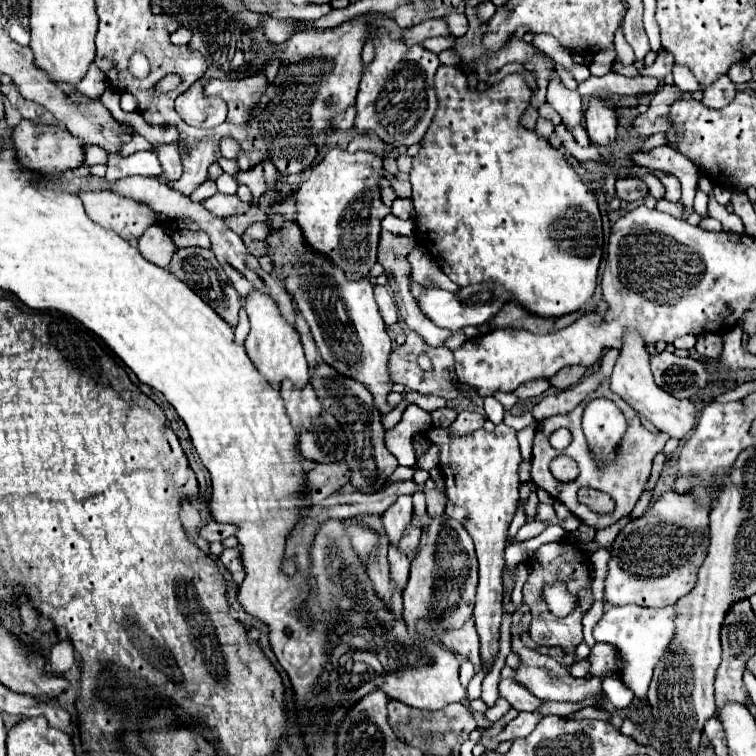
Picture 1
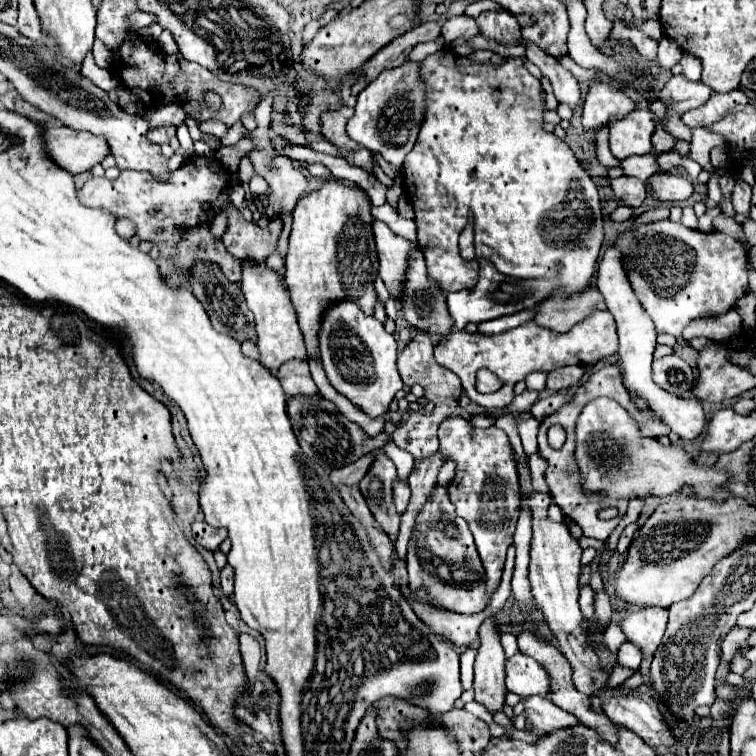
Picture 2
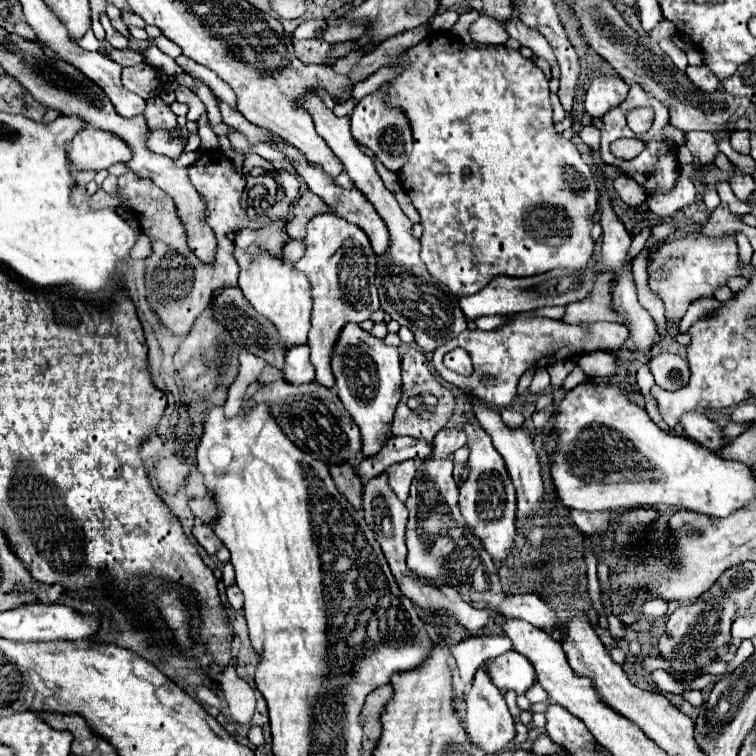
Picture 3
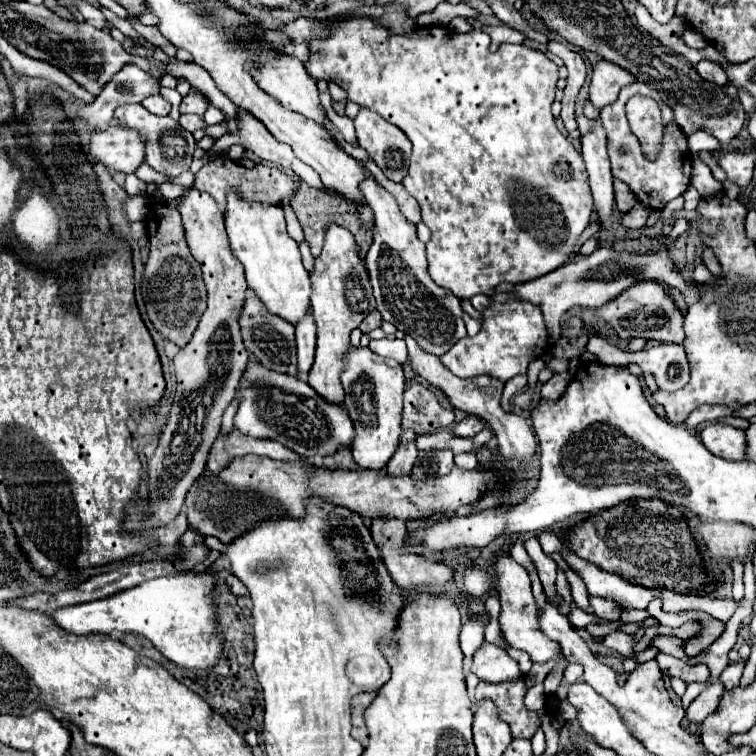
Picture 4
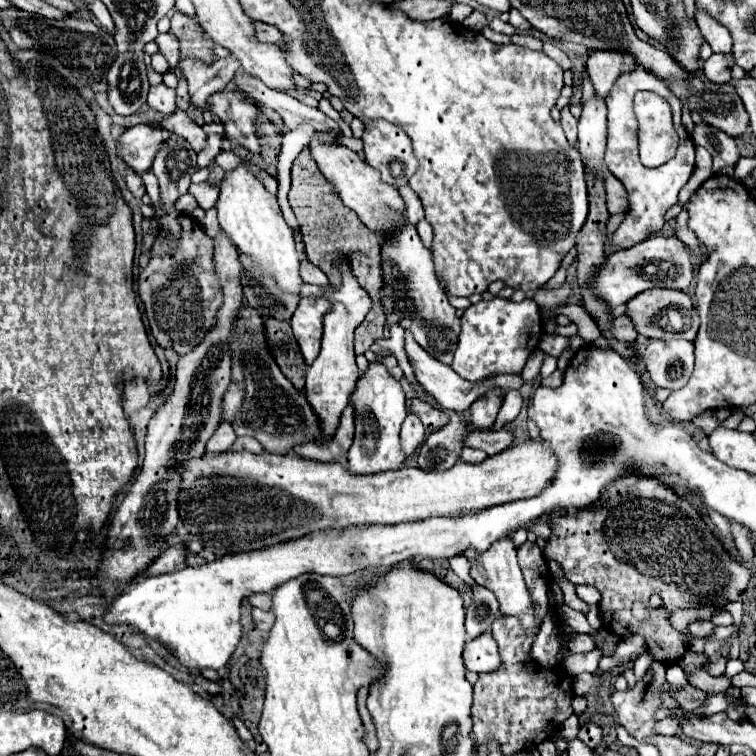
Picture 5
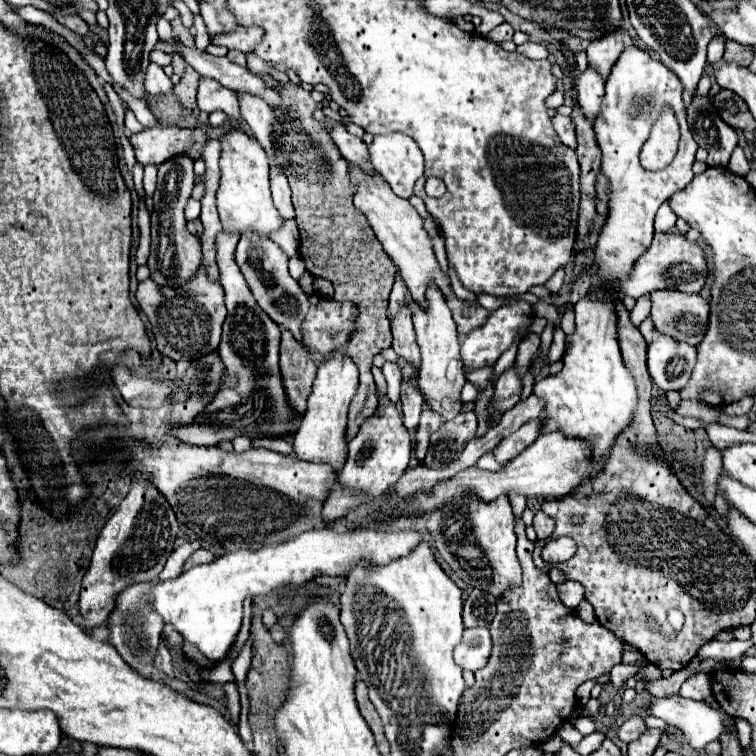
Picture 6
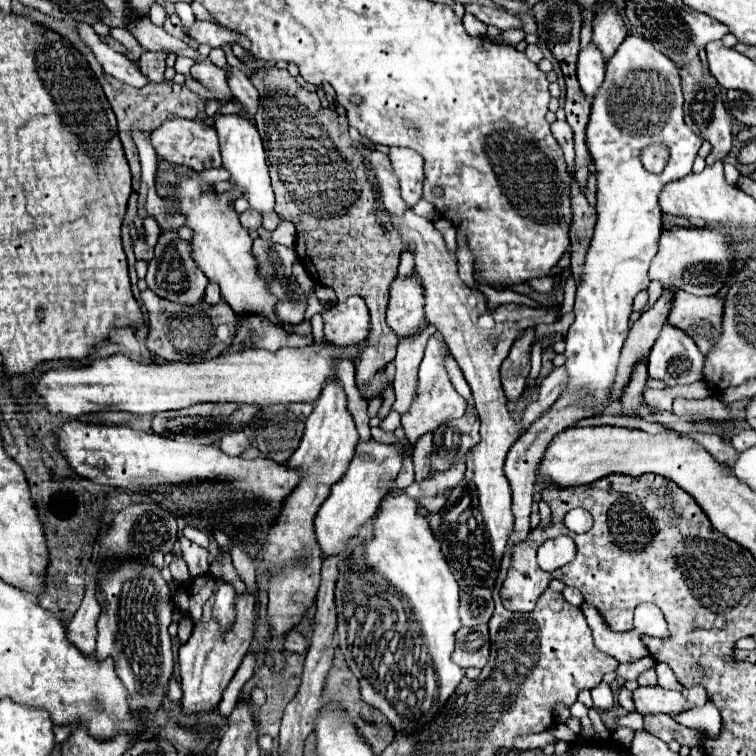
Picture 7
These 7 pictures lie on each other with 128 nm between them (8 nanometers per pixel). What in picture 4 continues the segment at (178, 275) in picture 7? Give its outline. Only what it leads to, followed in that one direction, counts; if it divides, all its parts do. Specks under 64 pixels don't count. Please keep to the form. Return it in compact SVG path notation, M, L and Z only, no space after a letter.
M122 104L114 110L114 118L118 118L122 124L126 124L128 128L136 130L142 138L144 138L144 144L146 144L146 162L174 178L182 172L186 172L190 168L190 162L192 162L192 152L194 152L194 138L188 130L184 130L176 120L172 120L170 116L166 118L160 118L160 116L152 116L142 104Z

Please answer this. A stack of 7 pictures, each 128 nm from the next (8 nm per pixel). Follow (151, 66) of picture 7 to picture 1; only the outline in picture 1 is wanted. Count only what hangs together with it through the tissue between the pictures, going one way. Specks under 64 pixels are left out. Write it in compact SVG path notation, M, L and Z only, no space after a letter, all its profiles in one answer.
M164 144L158 148L158 160L162 164L162 178L174 182L182 176L182 166L180 166L180 156L176 144Z

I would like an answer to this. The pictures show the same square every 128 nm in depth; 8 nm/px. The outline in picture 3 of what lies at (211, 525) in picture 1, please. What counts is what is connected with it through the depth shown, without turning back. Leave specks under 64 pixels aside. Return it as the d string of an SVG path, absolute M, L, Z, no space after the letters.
M196 524L192 530L194 538L198 540L198 544L208 552L208 554L216 554L224 544L222 540L212 532L212 528L208 524Z

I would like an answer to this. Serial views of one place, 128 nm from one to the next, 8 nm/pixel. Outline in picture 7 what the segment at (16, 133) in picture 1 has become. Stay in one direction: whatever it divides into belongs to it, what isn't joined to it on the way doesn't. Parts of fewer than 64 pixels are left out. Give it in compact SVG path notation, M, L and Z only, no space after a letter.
M168 120L160 128L156 128L150 134L150 144L154 146L160 160L168 164L184 164L190 166L194 172L204 168L220 168L220 148L218 148L218 136L214 126L208 126L204 122L196 120Z

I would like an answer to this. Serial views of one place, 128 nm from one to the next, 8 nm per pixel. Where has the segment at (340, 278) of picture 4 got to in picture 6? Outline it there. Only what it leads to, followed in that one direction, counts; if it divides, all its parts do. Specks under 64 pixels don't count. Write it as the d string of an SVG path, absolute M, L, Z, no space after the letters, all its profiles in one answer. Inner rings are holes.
M300 256L290 258L288 268L290 275L297 281L299 281L301 275L306 271L305 262ZM342 348L332 350L330 358L318 364L316 378L312 384L312 392L308 396L308 408L302 416L302 424L294 434L294 454L308 462L324 462L332 468L340 470L346 462L346 444L344 444L344 428L348 404L358 390L358 368L348 358Z

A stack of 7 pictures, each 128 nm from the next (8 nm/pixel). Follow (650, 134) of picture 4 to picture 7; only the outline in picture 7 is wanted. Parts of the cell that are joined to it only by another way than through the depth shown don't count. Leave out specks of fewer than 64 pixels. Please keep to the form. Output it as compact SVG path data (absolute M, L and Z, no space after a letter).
M650 144L640 154L640 160L642 160L644 168L650 170L650 172L662 170L666 166L668 158L670 158L670 150L668 150L666 144Z

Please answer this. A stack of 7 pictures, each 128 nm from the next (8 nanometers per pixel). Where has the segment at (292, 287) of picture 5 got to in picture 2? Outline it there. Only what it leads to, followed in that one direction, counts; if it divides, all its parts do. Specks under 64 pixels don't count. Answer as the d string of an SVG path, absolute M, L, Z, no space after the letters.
M246 262L242 268L242 294L246 296L246 304L256 320L256 336L258 336L256 346L260 352L260 364L266 366L268 370L278 370L282 364L290 360L306 362L308 354L306 354L302 332L298 328L296 312L288 292L278 280L278 274L266 270L264 264L252 266L250 262Z

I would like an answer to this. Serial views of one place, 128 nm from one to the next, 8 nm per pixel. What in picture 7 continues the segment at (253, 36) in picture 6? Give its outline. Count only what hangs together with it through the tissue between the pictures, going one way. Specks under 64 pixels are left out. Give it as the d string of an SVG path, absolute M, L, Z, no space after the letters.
M196 22L188 32L188 36L192 36L196 42L200 44L208 44L212 48L216 46L224 46L224 44L236 44L236 40L240 38L240 32L228 30L216 22Z

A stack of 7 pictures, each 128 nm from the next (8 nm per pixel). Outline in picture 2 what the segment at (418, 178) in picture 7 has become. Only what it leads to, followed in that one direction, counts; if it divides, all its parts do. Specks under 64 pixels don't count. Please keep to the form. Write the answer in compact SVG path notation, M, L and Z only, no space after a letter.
M404 62L398 68L386 68L372 80L356 102L356 112L346 124L346 134L360 146L380 152L392 166L400 168L406 154L416 144L426 114L426 84L420 76L418 62Z

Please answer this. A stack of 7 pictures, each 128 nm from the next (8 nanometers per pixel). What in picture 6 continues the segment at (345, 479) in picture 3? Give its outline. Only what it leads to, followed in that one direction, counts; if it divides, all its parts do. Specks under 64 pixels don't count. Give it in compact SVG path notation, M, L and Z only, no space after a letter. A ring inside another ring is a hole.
M288 82L280 86L280 94L290 110L274 110L280 120L280 124L276 124L276 156L284 166L284 174L292 188L292 204L300 228L300 256L312 276L326 278L334 284L334 300L360 304L360 320L356 318L356 330L346 344L348 356L360 370L360 386L348 410L346 442L350 442L364 418L368 418L378 404L370 366L372 358L392 344L386 308L398 268L380 248L380 242L372 228L368 228L364 216L356 212L352 204L352 188L348 188L348 162L340 156L328 130L312 118L316 102L310 98L310 92ZM276 438L276 440L254 440L254 446L262 446L268 450L276 450L282 454L292 454L292 440L284 440L284 438Z

